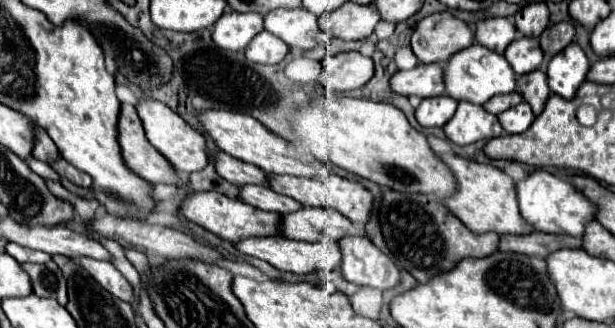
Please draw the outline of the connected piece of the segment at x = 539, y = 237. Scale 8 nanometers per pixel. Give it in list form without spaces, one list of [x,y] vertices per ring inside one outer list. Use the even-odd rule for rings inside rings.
[[[532,231],[524,235],[500,235],[500,243],[498,243],[500,251],[512,251],[542,259],[562,247],[580,249],[580,239],[572,235],[550,235],[550,233]]]

